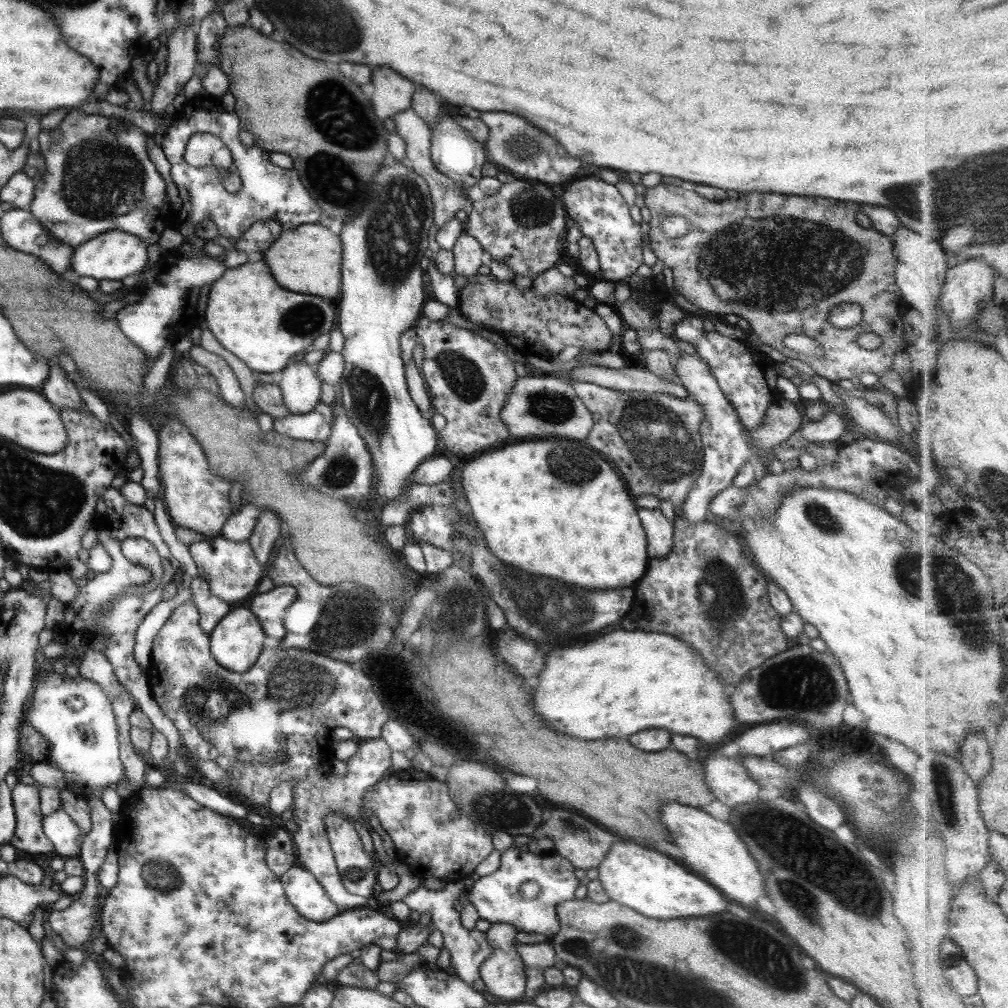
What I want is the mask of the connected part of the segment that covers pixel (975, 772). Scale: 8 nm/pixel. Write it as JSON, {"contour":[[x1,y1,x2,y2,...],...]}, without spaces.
{"contour":[[973,732,966,740,962,744,959,758,967,774,975,781,976,787,980,788,980,782,993,770,993,753,984,733]]}

